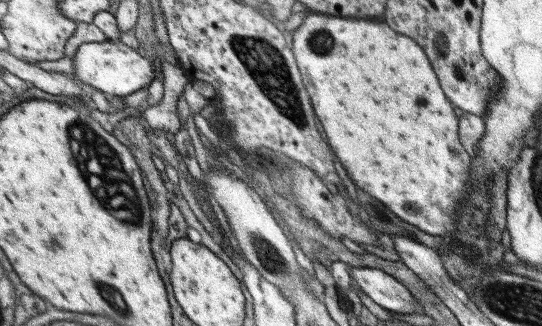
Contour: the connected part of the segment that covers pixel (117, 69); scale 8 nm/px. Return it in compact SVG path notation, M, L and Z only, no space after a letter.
M120 41L115 42L89 42L83 44L74 56L75 59L75 77L79 80L95 87L103 92L107 97L127 96L135 90L147 87L147 84L153 80L153 70L151 62L139 56L133 48L125 46Z

